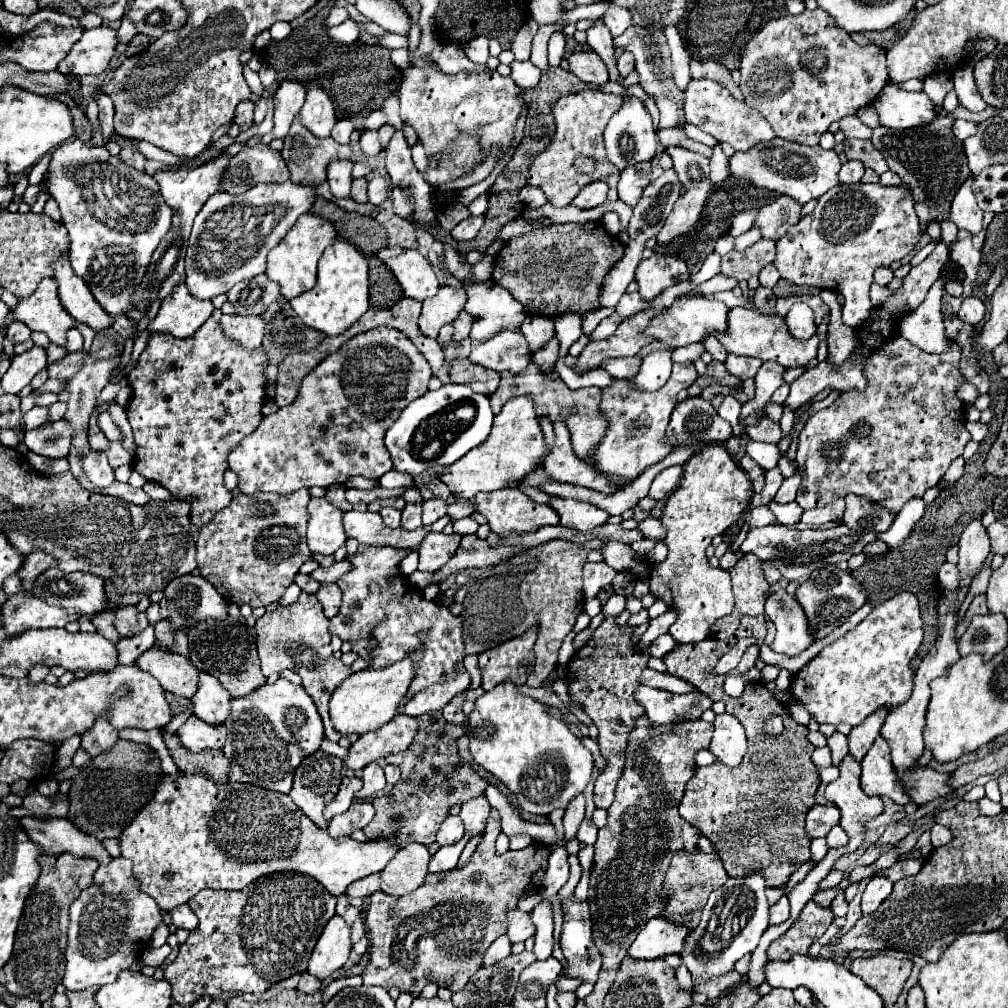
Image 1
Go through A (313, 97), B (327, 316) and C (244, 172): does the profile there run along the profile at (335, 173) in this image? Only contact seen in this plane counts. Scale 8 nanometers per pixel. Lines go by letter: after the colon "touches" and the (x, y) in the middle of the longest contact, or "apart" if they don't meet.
A: apart
B: apart
C: apart

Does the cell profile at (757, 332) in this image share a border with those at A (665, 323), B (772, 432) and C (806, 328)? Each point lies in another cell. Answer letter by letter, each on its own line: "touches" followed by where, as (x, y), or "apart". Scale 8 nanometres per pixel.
A: touches (727, 325)
B: apart
C: touches (792, 334)

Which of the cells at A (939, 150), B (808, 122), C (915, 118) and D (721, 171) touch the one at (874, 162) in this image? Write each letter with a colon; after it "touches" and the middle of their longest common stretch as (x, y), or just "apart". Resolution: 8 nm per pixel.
A: touches (880, 153)
B: apart
C: apart
D: apart

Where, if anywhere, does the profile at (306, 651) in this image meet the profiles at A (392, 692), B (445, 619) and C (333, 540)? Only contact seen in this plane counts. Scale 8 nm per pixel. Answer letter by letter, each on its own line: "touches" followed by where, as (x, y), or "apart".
A: touches (328, 706)
B: touches (328, 628)
C: apart

